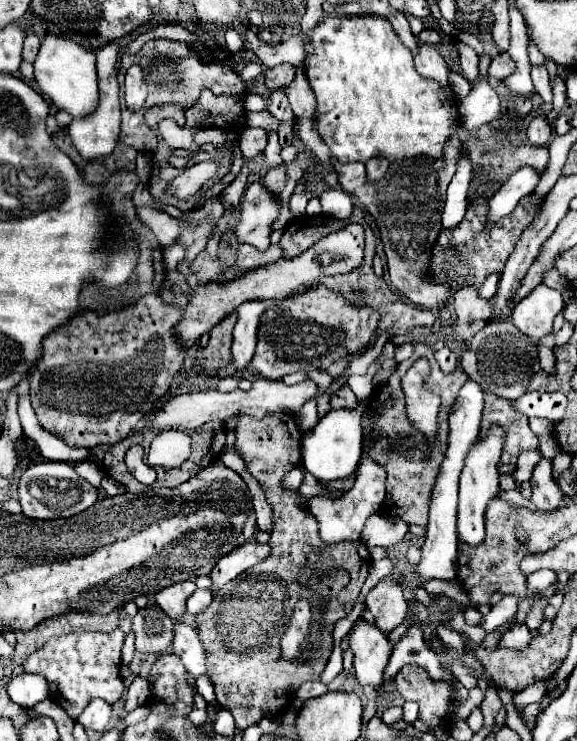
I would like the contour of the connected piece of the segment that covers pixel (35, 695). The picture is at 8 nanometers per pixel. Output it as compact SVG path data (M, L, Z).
M19 674L7 682L7 694L23 708L33 708L37 702L49 696L45 680L33 674Z

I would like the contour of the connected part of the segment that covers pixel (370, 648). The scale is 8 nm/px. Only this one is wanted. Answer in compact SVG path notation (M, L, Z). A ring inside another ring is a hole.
M361 622L353 626L353 632L349 634L349 646L355 654L353 670L359 684L367 684L373 686L377 692L383 692L379 688L383 688L385 668L391 658L387 636L377 626Z

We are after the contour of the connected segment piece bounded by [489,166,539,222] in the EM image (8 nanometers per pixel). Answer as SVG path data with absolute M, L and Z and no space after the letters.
M521 166L509 180L495 192L489 204L489 222L507 216L523 196L531 194L539 182L539 174L531 166Z

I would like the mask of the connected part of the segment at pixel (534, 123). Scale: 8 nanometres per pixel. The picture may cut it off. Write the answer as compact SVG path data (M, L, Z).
M537 116L527 126L527 142L535 146L547 146L551 140L551 126L543 116Z

